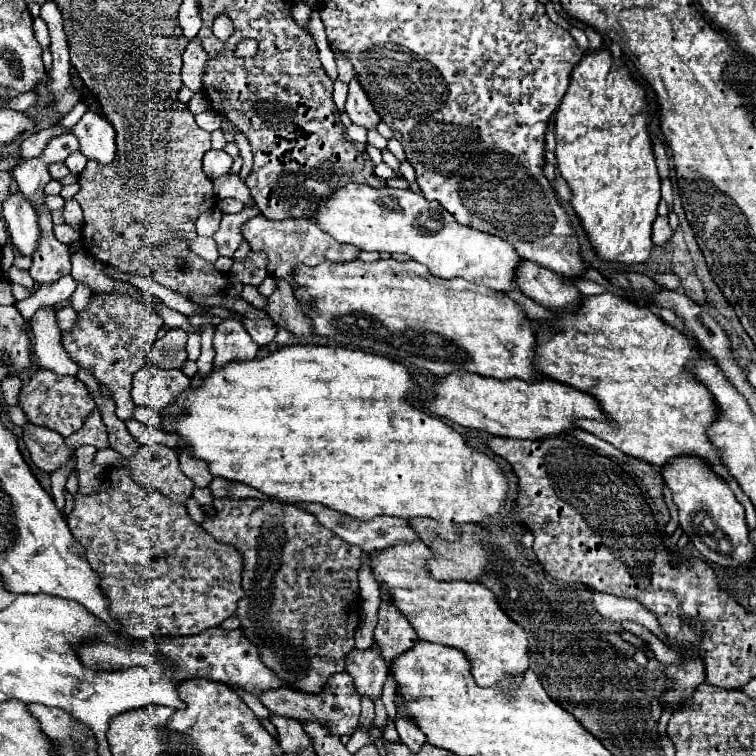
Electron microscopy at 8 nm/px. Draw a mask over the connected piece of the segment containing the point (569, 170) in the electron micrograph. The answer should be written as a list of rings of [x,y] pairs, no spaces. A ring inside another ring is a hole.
[[[610,50],[588,52],[576,64],[572,82],[556,112],[556,162],[560,176],[572,190],[572,208],[596,250],[606,262],[622,262],[626,266],[646,262],[652,250],[652,224],[658,216],[660,176],[654,164],[654,152],[648,136],[648,116],[644,88],[634,82],[628,68],[612,58]]]

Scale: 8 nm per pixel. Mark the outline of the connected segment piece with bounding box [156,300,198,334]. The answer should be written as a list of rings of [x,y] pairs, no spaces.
[[[156,300],[156,310],[158,310],[158,314],[160,314],[160,318],[164,320],[166,326],[170,326],[170,328],[172,328],[172,326],[174,326],[174,328],[182,328],[182,330],[188,332],[188,334],[198,334],[198,326],[192,326],[186,316],[182,316],[180,312],[174,312],[174,310],[166,308],[160,300]]]

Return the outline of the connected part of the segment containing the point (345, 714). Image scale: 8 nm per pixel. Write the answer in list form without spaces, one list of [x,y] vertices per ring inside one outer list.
[[[340,672],[330,680],[330,686],[322,694],[304,694],[304,692],[292,692],[290,688],[278,688],[270,692],[262,692],[260,702],[278,716],[294,718],[298,722],[308,722],[308,720],[318,720],[330,728],[332,734],[352,734],[358,716],[360,716],[360,696],[354,690],[352,676],[348,672]]]

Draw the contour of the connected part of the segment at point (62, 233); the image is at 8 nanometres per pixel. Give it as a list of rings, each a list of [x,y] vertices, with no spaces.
[[[68,224],[56,226],[56,228],[54,228],[54,234],[56,234],[56,238],[58,238],[60,242],[64,242],[64,244],[72,244],[72,242],[76,242],[76,240],[80,238],[78,232],[76,232],[74,228],[70,228]]]

